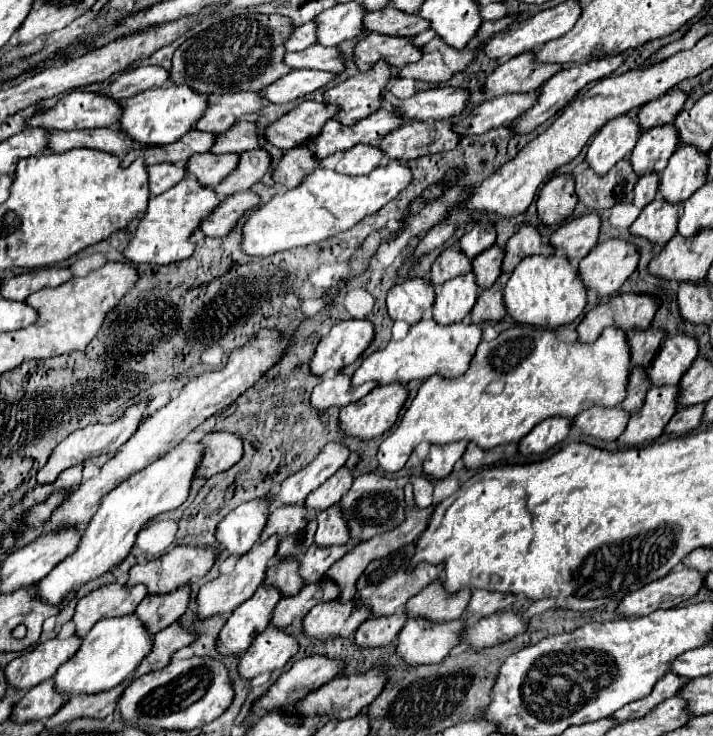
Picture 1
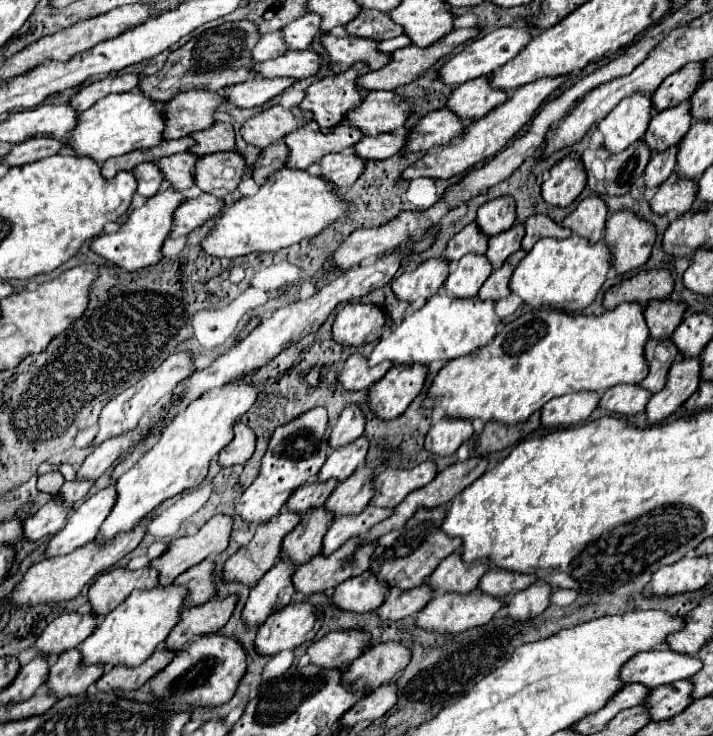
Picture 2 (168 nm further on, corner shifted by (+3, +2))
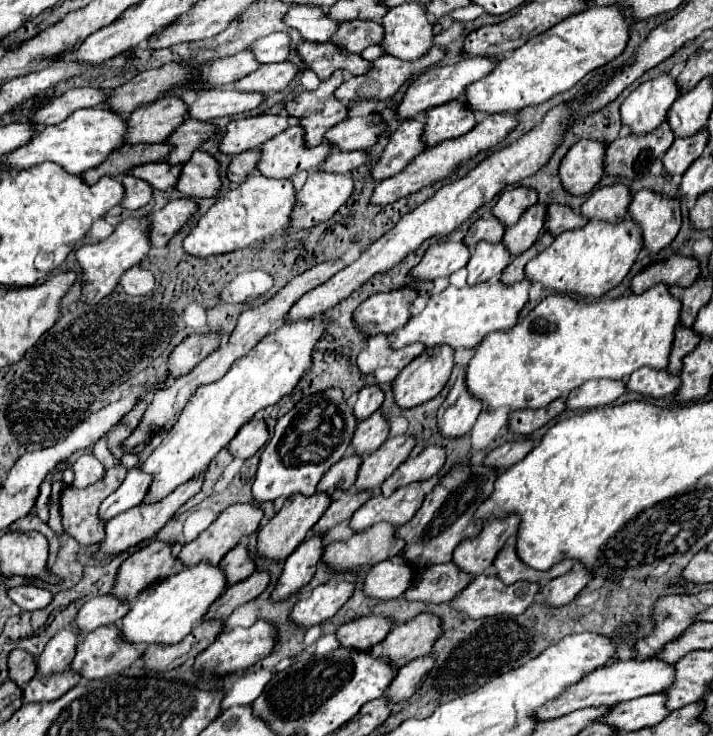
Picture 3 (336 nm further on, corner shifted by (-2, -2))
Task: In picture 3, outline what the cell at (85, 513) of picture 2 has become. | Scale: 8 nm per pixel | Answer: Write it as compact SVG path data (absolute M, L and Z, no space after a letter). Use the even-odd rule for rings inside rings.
M142 468L128 470L124 482L116 492L112 492L100 506L100 516L104 520L110 520L112 516L124 512L126 508L132 508L134 504L142 502L148 488L152 484L152 474L144 472Z

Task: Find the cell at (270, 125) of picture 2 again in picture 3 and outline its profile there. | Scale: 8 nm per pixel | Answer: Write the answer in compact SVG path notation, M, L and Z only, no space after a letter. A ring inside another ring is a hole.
M260 114L260 116L230 120L224 130L222 142L218 144L218 150L222 154L236 154L250 148L258 148L258 144L274 138L278 132L294 124L298 124L298 118L290 118L282 114L278 116Z

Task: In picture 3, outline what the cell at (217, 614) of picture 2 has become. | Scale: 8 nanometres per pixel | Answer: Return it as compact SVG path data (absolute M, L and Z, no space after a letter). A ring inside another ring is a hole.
M256 570L250 578L230 586L218 600L218 604L214 604L214 608L210 608L208 618L226 618L234 612L236 606L242 606L250 600L254 600L256 596L260 596L266 586L270 584L270 574L268 570Z

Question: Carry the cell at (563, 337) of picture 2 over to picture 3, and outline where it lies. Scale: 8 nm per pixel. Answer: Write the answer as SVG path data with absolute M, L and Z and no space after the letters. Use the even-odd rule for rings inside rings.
M654 284L642 294L600 300L584 300L570 294L550 294L520 324L504 332L490 332L478 344L466 370L468 390L478 396L488 410L506 404L514 410L544 408L556 398L566 398L574 388L592 378L624 380L642 366L666 368L680 308L682 302L668 292L666 284Z

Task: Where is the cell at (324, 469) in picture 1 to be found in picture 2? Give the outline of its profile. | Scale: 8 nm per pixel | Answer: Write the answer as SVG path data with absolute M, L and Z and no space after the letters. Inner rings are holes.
M349 406L343 410L343 414L339 416L337 424L331 428L331 434L327 438L327 444L331 448L341 448L347 446L351 442L355 442L365 428L365 418L363 412L355 406Z

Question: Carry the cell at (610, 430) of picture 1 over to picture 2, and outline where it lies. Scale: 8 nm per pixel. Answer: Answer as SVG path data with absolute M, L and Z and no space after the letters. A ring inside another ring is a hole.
M617 386L617 388L609 388L601 400L599 400L599 408L607 410L609 414L621 416L621 418L629 418L641 410L645 410L645 404L649 400L649 394L643 392L641 386Z

